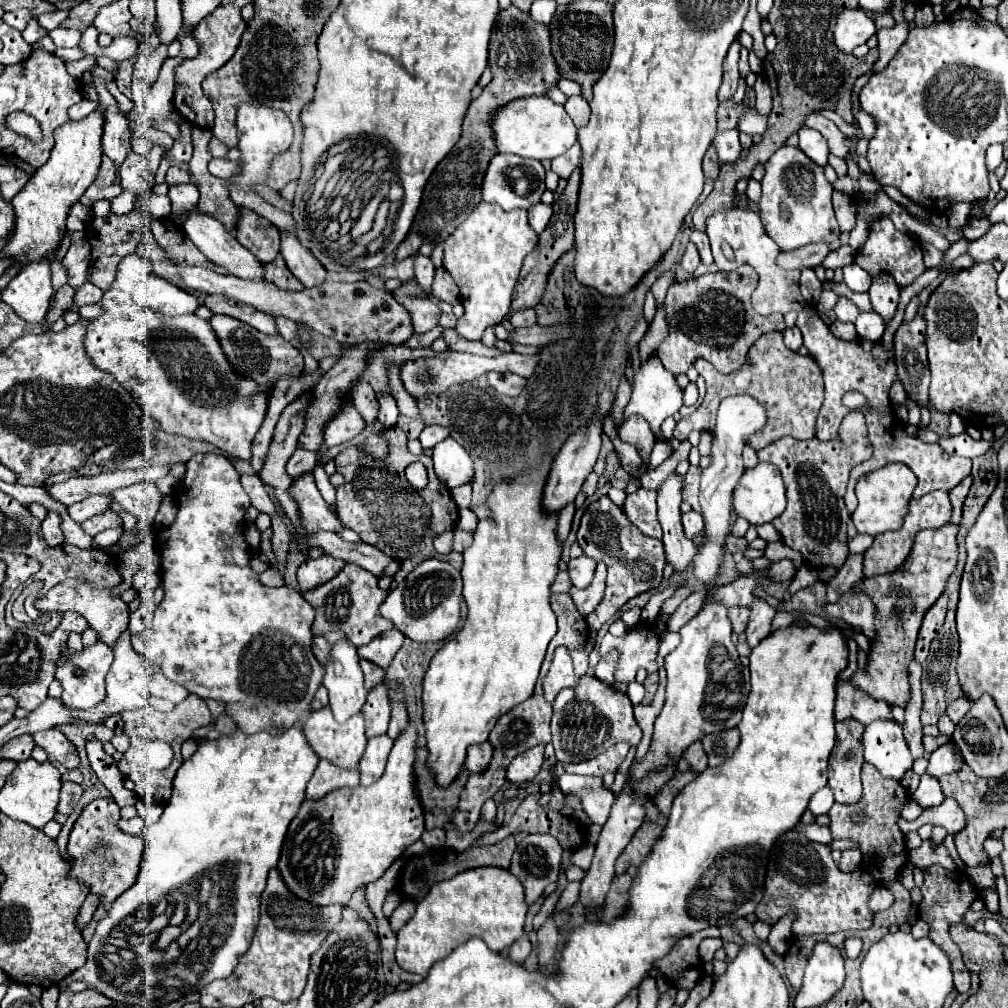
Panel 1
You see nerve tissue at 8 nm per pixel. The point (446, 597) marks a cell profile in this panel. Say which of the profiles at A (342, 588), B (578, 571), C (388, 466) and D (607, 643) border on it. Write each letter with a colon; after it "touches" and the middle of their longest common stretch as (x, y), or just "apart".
A: touches (382, 614)
B: apart
C: touches (430, 558)
D: apart

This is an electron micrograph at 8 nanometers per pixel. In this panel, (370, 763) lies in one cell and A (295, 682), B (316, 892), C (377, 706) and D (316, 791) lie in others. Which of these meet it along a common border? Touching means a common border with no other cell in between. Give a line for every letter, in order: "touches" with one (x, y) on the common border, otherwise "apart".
A: apart
B: touches (384, 768)
C: touches (377, 735)
D: touches (359, 774)

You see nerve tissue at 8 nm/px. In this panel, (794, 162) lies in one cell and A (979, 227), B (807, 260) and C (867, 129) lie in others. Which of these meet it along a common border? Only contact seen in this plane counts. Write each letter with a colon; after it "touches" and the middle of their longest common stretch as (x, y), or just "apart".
A: apart
B: touches (806, 245)
C: apart

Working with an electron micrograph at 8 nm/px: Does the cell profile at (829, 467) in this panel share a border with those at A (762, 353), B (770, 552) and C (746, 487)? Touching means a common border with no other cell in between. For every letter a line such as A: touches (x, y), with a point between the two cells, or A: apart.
A: touches (783, 437)
B: touches (795, 550)
C: touches (783, 484)

